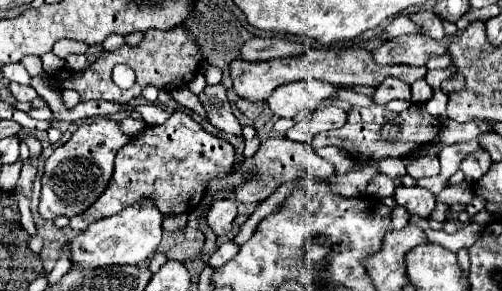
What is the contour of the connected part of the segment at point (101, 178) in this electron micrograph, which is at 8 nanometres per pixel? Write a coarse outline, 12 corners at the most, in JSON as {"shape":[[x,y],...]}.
{"shape":[[121,121],[79,125],[45,161],[39,213],[83,213],[107,189]]}

